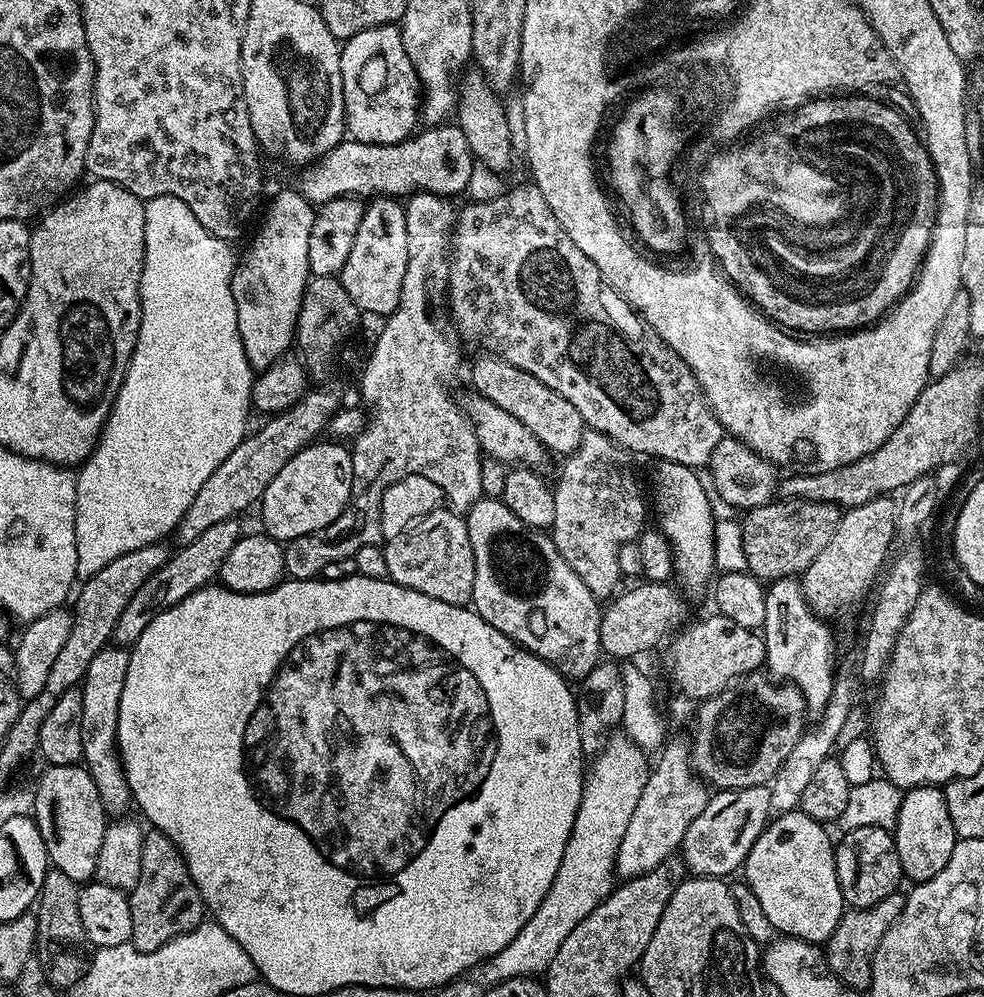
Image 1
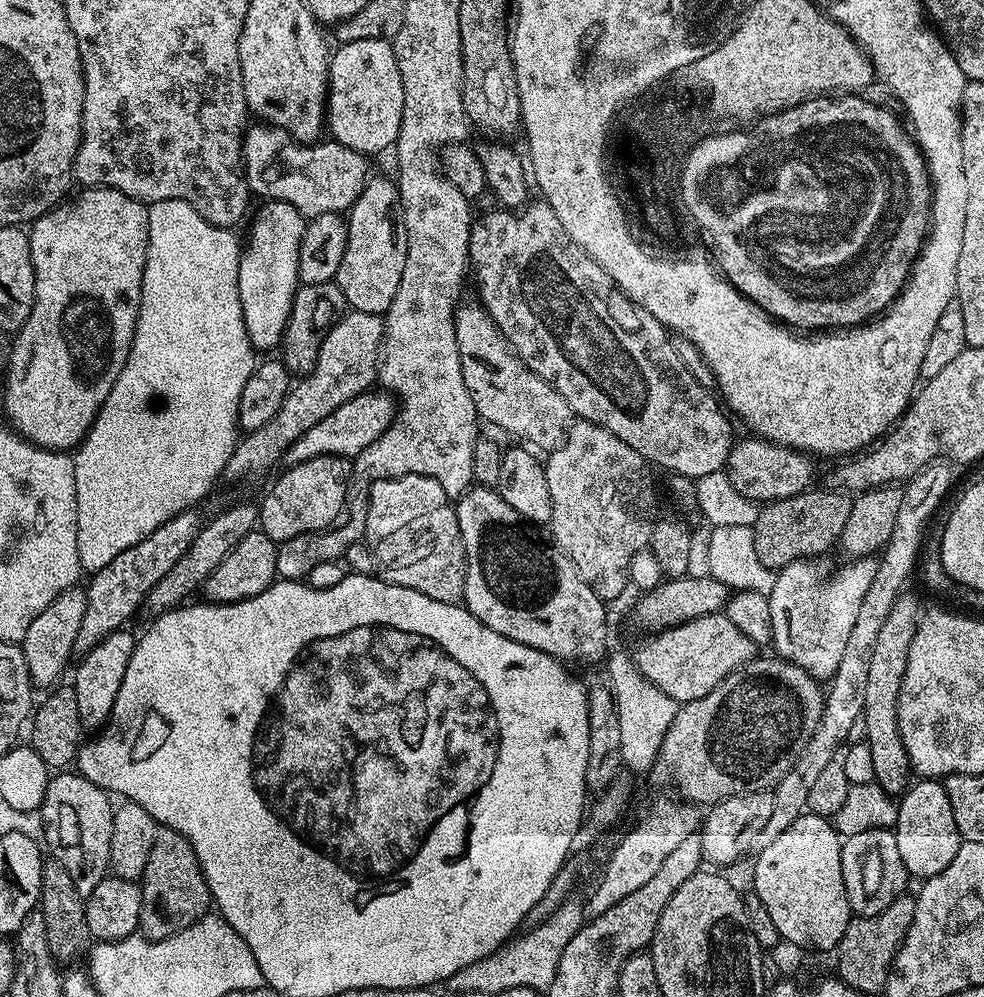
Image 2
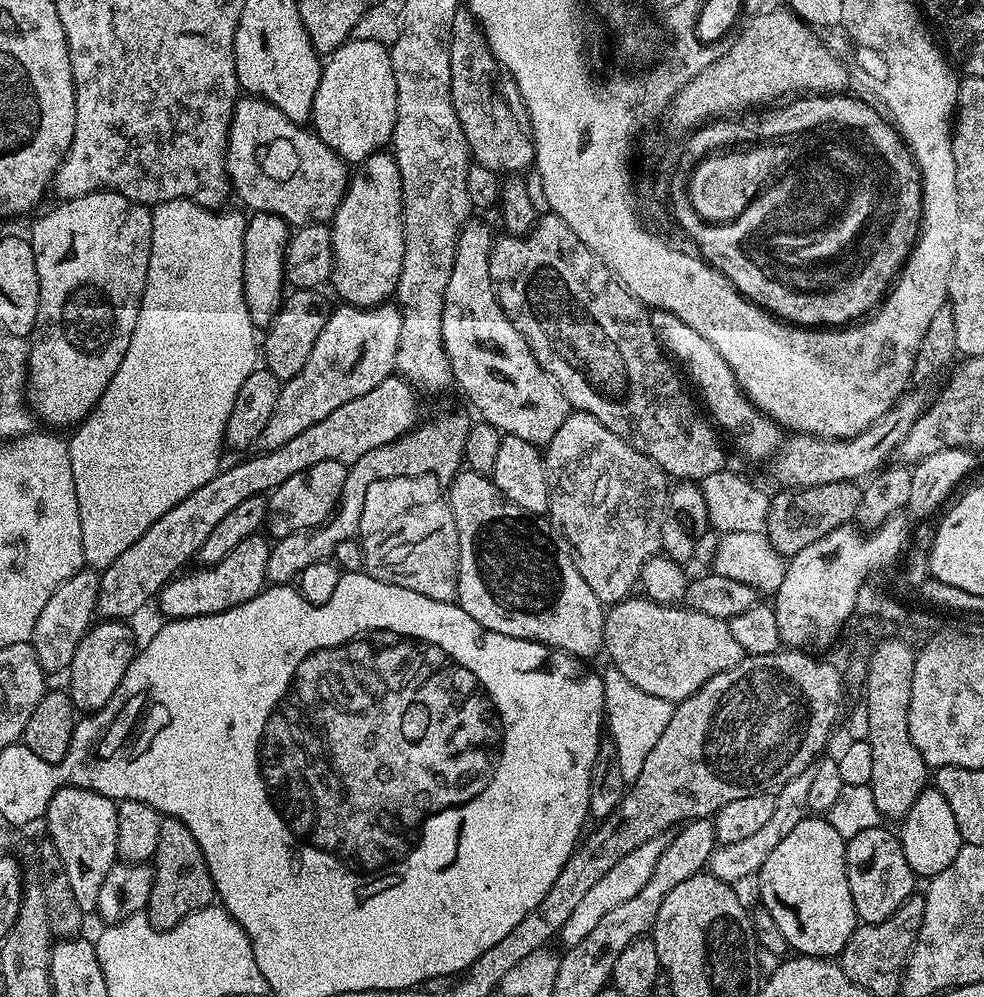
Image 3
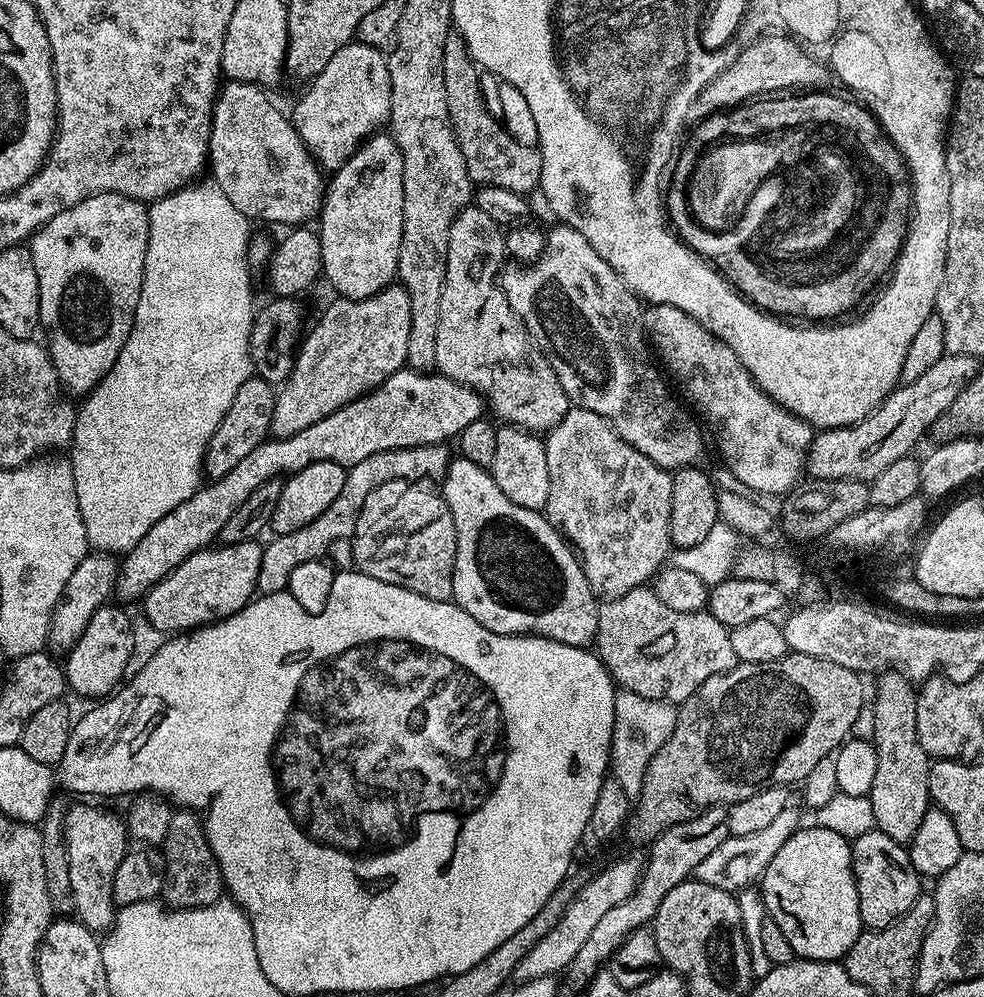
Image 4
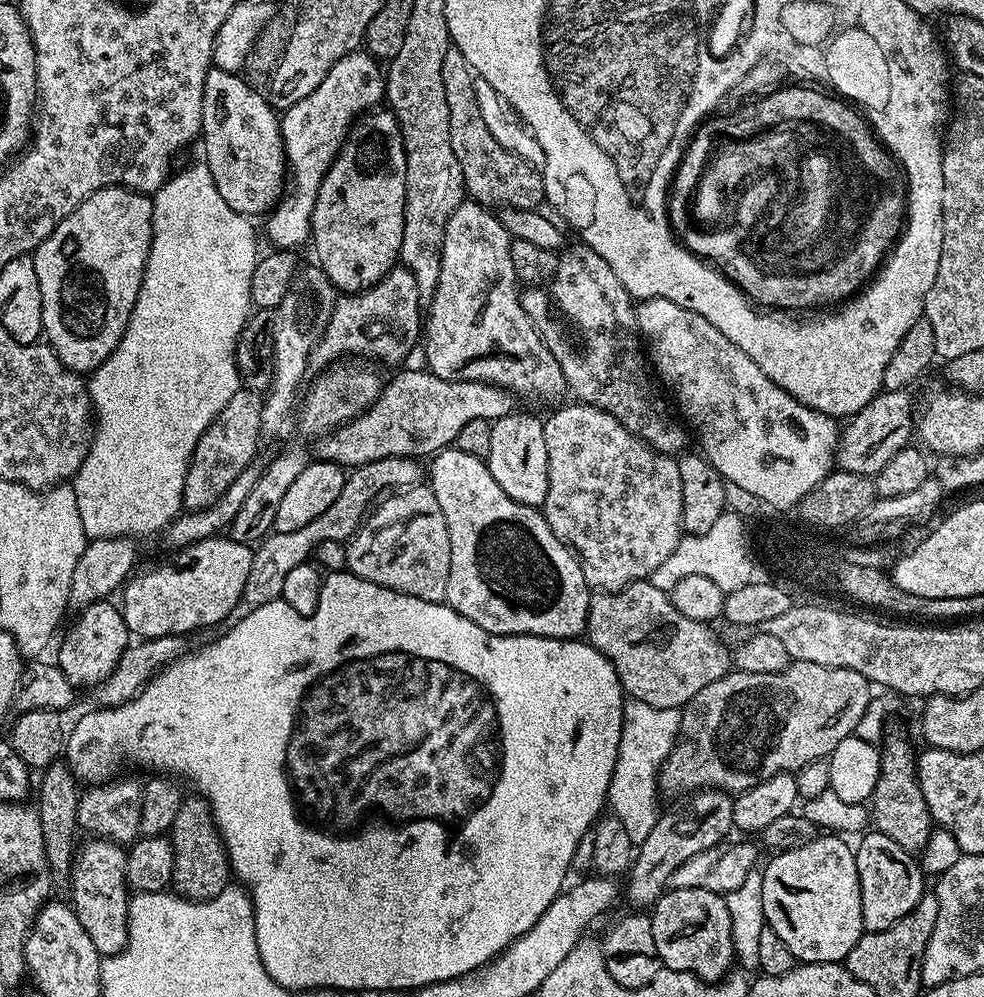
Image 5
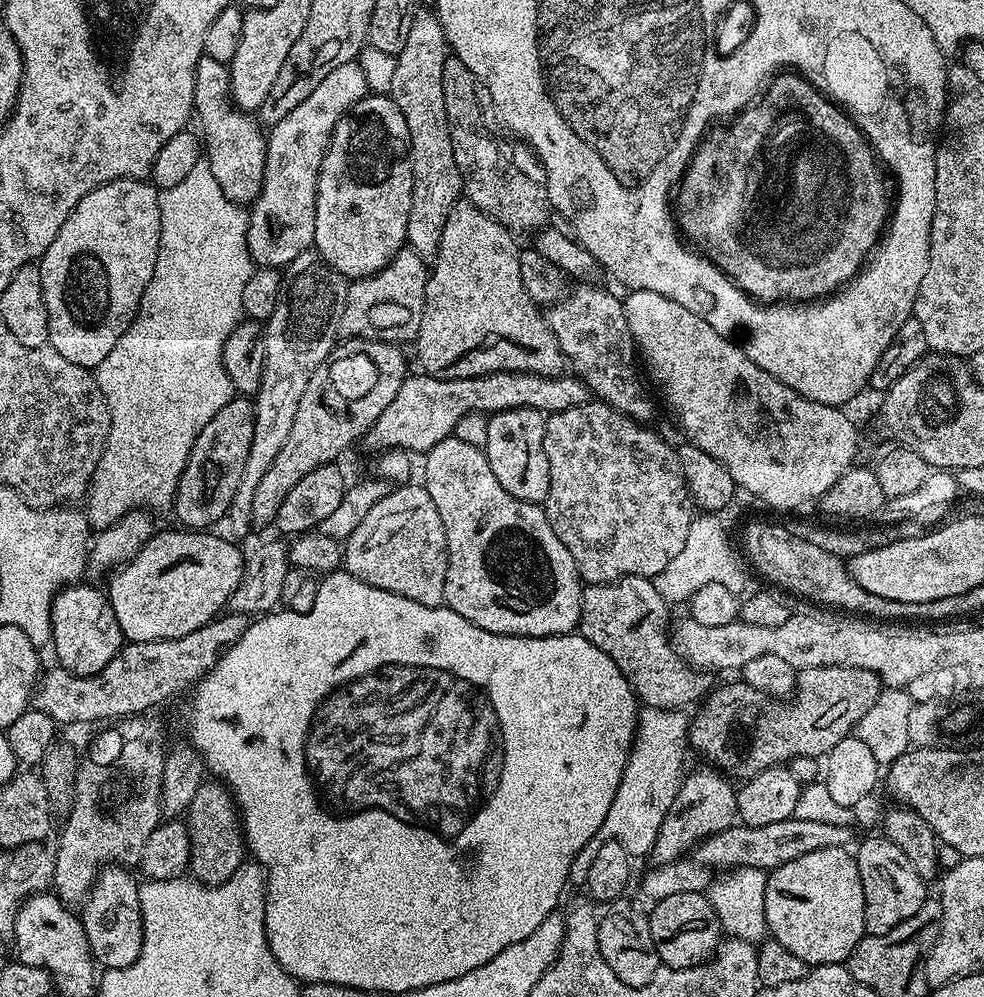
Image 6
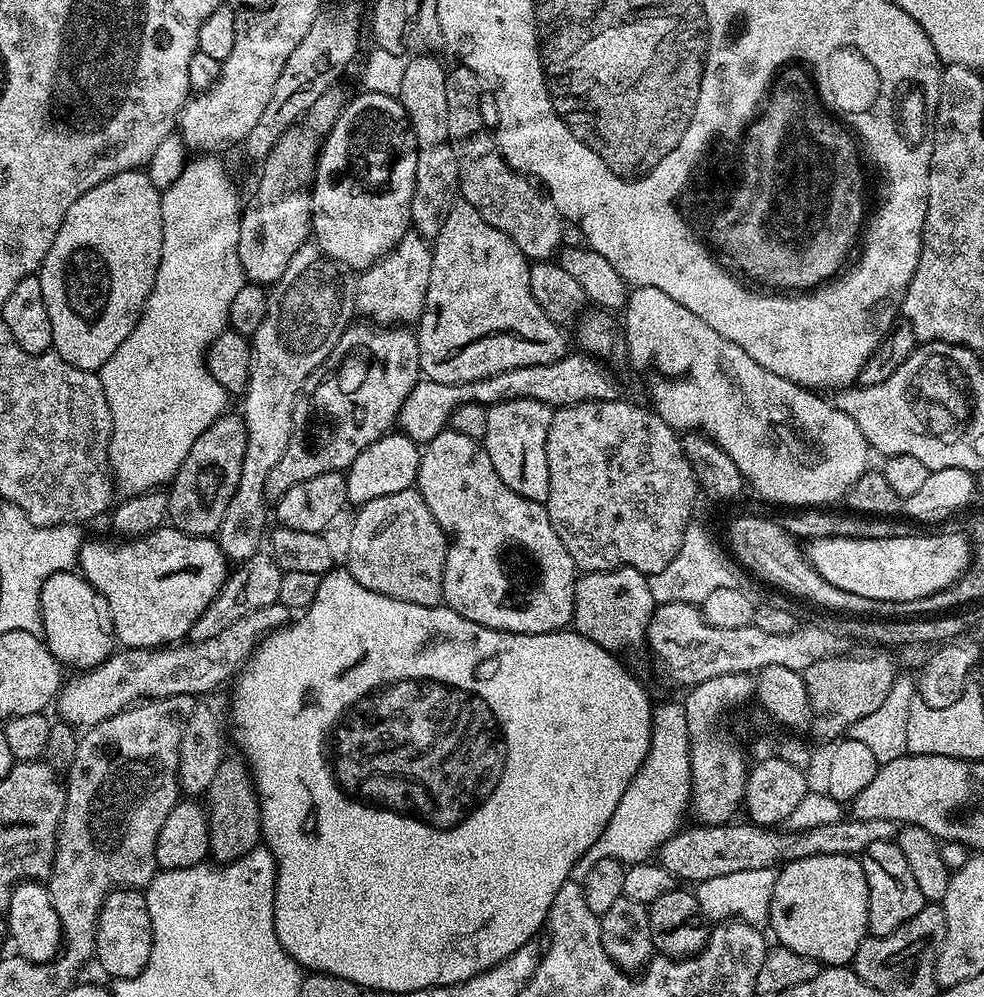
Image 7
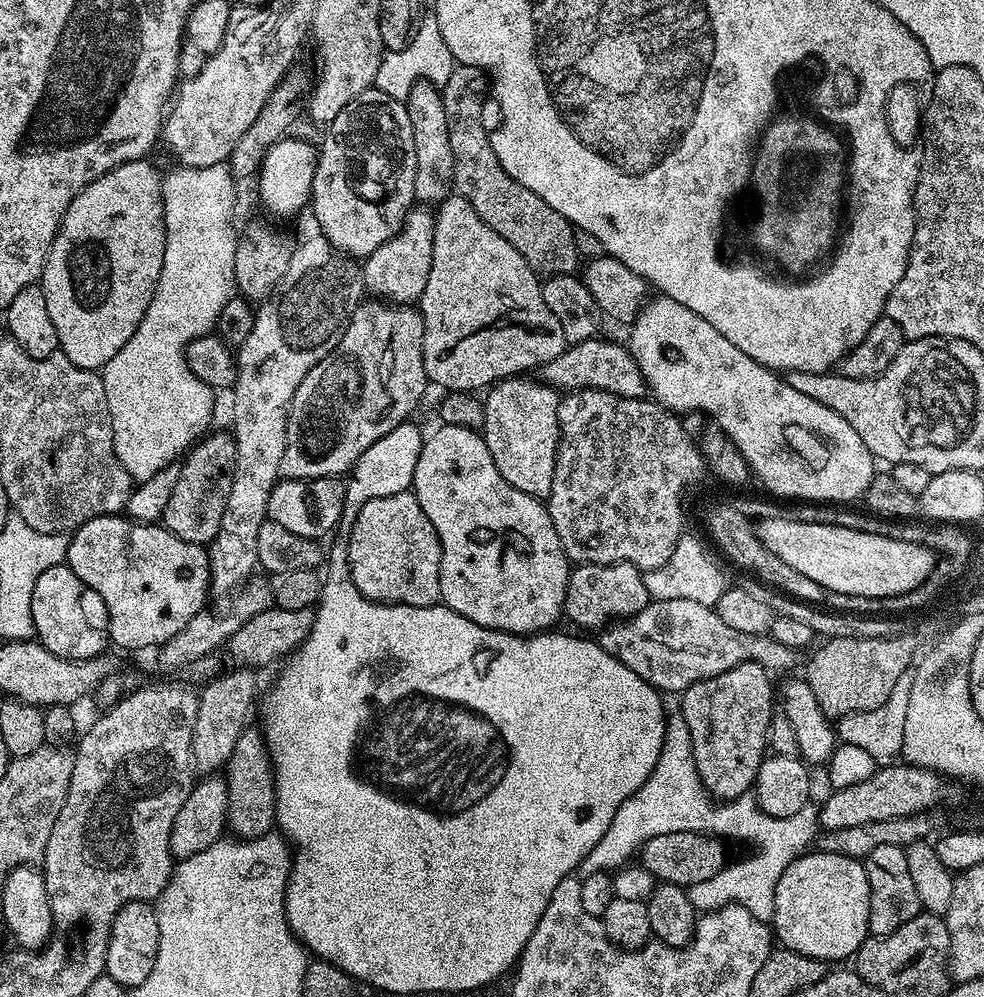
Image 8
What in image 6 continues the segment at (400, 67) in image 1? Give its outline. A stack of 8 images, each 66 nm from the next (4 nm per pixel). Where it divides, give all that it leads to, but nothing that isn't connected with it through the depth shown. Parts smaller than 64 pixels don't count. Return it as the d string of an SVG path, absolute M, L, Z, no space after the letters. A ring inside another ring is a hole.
M353 62L330 70L326 78L282 122L271 125L267 133L264 182L260 195L250 204L246 242L253 265L283 270L298 254L315 245L316 179L322 158L332 141L338 122L355 104L369 95L366 77L359 63Z

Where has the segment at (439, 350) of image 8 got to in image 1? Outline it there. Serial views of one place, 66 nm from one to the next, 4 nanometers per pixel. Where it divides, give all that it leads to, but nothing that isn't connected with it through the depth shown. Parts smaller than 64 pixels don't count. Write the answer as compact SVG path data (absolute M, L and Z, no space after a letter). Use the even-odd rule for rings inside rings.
M480 354L472 364L472 384L476 387L475 395L485 396L494 406L506 410L506 414L514 414L549 453L557 452L557 457L563 458L578 450L586 431L582 414L562 394L538 382L534 374L526 374L526 370L518 370L518 366L510 366L510 362L497 356Z

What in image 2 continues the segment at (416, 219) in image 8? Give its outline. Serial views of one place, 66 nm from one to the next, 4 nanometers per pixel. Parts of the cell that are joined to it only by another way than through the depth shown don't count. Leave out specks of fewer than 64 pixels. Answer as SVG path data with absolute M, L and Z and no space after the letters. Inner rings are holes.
M349 311L343 316L330 331L324 333L314 370L289 387L282 406L278 406L278 414L274 414L266 426L247 433L237 443L226 476L232 480L244 480L247 476L266 475L276 463L279 465L283 461L286 450L290 450L290 446L294 446L310 426L322 422L326 414L334 414L334 410L350 402L350 398L369 391L378 380L383 342L383 315Z

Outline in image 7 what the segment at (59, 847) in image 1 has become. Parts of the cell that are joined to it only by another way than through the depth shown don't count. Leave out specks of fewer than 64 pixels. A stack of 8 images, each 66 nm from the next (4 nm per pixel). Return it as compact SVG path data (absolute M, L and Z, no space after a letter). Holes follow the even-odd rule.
M116 888L104 900L102 910L98 914L96 923L96 955L95 963L100 963L100 968L106 975L112 976L113 981L134 978L142 974L146 962L150 958L152 949L152 927L150 926L150 910L146 910L146 898L143 891L134 888Z

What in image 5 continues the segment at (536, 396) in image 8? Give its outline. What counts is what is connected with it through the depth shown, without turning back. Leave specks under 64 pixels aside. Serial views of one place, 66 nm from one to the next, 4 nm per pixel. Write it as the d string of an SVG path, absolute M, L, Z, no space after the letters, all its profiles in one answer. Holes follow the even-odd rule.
M514 410L502 418L492 421L490 450L486 463L494 482L514 498L531 508L543 505L548 489L548 459L546 458L546 434L544 420L528 412Z

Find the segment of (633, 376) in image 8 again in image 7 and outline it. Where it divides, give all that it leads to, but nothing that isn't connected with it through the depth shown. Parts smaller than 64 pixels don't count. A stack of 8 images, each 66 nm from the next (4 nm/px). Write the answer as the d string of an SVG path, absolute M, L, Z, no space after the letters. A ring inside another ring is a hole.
M565 354L561 360L549 364L518 366L514 370L506 370L465 384L443 384L427 378L421 379L420 383L414 386L414 390L410 390L402 406L398 417L399 431L423 446L448 428L448 420L454 410L466 402L491 406L503 400L534 398L555 410L591 400L615 400L621 395L615 378L604 369L607 367L597 357L575 355Z

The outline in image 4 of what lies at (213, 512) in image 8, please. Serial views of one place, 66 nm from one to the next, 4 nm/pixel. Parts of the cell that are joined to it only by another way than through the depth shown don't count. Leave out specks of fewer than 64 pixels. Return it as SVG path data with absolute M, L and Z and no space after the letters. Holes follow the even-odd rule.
M254 374L249 380L242 382L238 394L234 394L234 402L230 402L230 410L226 410L222 422L218 422L218 430L214 430L208 443L202 472L209 481L230 474L230 470L234 470L234 466L238 466L238 462L242 462L242 458L250 454L250 450L269 439L276 394L277 389L267 384L261 376Z

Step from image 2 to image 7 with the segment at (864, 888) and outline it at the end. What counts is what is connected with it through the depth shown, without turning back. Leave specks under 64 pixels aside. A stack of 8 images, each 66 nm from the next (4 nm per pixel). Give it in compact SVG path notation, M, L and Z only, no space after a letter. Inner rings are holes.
M892 840L873 842L871 846L866 846L866 850L859 857L859 861L862 870L866 874L866 890L868 891L868 931L871 935L885 936L894 930L898 930L898 926L910 922L910 918L914 918L914 914L918 914L918 910L924 908L926 901L922 890L918 890L918 886L914 882L914 874L910 874L910 865L906 863L906 858L902 854L902 850L898 850L898 846Z

